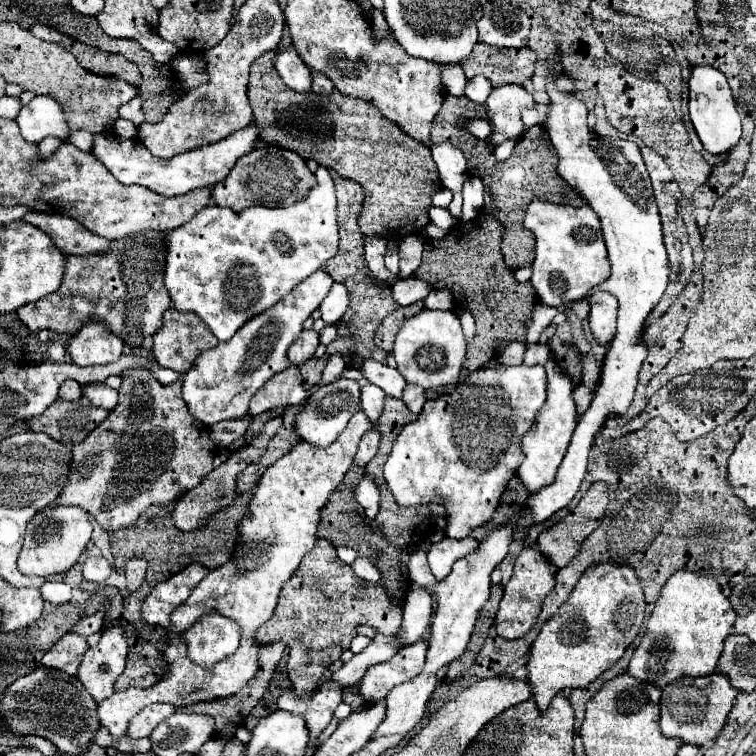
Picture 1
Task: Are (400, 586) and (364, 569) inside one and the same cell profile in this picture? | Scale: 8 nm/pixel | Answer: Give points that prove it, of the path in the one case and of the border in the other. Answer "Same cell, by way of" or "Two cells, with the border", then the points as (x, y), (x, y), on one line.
Two cells, with the border (358, 556), (368, 559), (379, 570), (380, 576), (382, 577), (383, 585)

